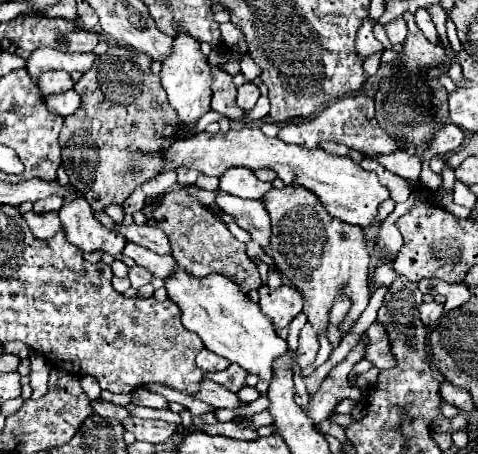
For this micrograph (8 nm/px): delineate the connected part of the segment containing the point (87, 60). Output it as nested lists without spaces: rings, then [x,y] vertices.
[[[36,48],[26,60],[26,70],[36,80],[40,74],[48,70],[66,70],[66,72],[88,72],[96,60],[96,54],[66,54],[54,48]]]

